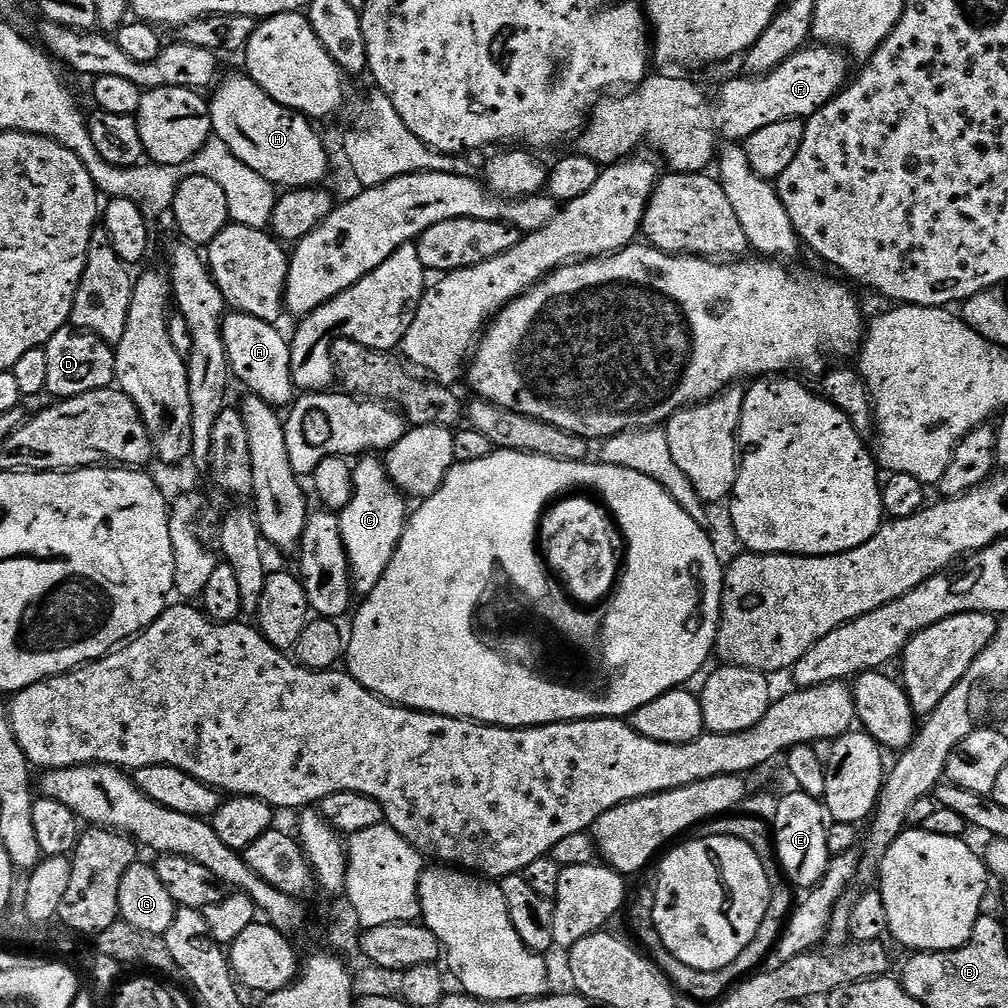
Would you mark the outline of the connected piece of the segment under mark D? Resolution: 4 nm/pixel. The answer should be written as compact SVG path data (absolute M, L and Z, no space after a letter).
M66 326L49 338L44 349L47 359L46 392L52 398L69 400L71 396L99 388L111 388L116 384L116 354L113 345L107 344L92 332L81 332L78 328Z

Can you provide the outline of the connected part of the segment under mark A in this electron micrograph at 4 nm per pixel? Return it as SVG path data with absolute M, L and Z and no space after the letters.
M235 310L225 315L220 329L226 346L231 375L235 379L237 376L248 387L247 391L251 395L262 398L277 410L287 409L298 392L290 366L292 345L289 337L283 336L276 324L267 324L262 322L262 318L254 318L250 314Z

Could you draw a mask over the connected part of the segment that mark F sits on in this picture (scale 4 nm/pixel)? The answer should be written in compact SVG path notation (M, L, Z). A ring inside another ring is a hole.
M805 46L795 52L786 62L782 62L774 71L765 76L741 75L741 80L732 80L720 92L720 104L728 115L728 132L733 141L743 142L750 134L770 126L773 122L799 120L813 116L822 106L826 106L849 83L848 64L850 60L841 49L831 46Z

